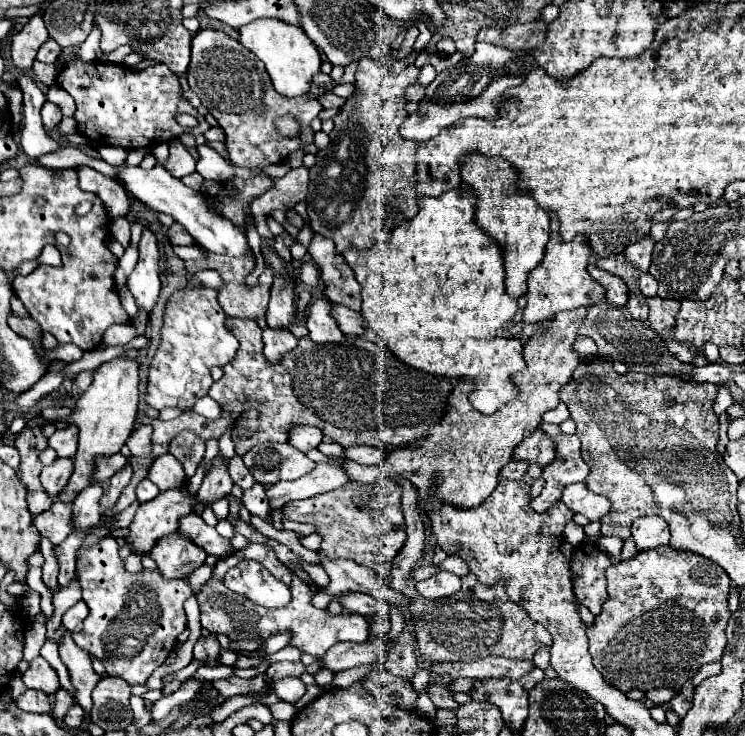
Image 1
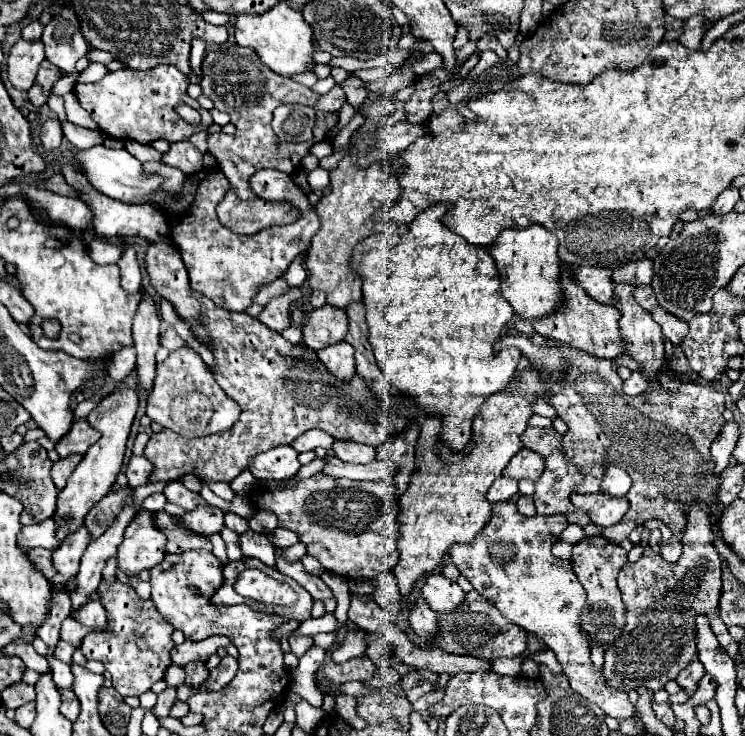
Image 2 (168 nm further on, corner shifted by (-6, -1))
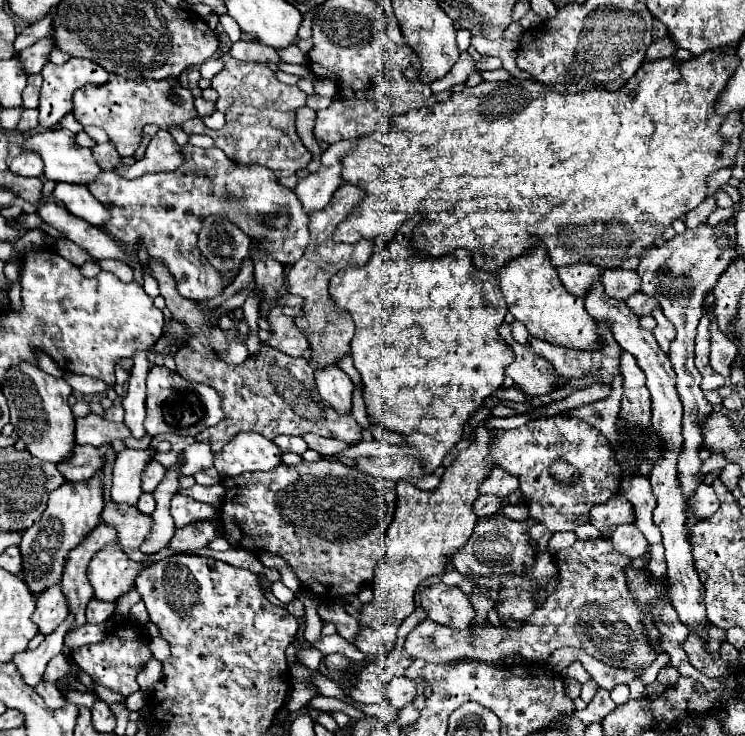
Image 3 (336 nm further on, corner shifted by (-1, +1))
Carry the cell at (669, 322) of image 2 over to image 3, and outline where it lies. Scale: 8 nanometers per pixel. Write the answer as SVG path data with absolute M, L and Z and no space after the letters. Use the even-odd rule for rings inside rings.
M655 309L653 317L655 317L655 321L657 321L657 327L653 329L653 335L655 335L659 347L663 349L663 353L669 355L669 345L671 345L671 341L675 339L675 327L667 321L667 317L663 315L661 309Z

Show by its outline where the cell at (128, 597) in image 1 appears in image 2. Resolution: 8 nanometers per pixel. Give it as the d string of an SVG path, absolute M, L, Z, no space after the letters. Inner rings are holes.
M102 579L96 593L100 595L100 603L108 611L108 627L104 631L90 631L84 637L80 649L86 659L104 663L106 671L112 675L114 689L120 691L122 697L138 697L156 681L160 681L166 669L172 665L170 651L176 647L176 643L172 641L174 627L156 611L152 599L140 599L130 585L124 585L118 579L110 585Z

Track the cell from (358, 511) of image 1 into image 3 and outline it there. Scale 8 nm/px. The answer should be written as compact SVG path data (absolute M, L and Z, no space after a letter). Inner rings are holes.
M301 461L299 465L277 465L265 473L223 477L221 485L225 487L225 503L219 509L219 523L223 537L231 547L245 547L255 555L261 555L263 551L279 555L295 571L301 587L317 597L337 599L359 595L361 585L373 579L373 571L385 555L383 531L393 521L397 501L393 481L371 477L341 461Z

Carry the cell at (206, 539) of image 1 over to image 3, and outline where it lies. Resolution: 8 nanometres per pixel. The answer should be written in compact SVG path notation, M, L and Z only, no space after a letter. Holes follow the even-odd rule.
M113 501L103 507L101 519L117 531L117 543L129 549L139 549L139 543L151 531L151 517L143 517L135 507Z

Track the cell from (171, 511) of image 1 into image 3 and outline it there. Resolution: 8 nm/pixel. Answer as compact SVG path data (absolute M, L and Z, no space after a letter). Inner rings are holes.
M111 543L103 553L95 553L87 567L87 579L93 587L93 599L117 601L127 593L139 575L141 565L127 559L119 543Z

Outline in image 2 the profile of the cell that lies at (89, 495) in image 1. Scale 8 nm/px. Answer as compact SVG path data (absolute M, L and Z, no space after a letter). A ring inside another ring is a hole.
M80 527L78 531L70 533L64 543L54 551L54 567L58 569L58 575L54 579L50 579L52 589L64 589L64 583L72 577L76 577L78 573L78 565L80 565L80 557L86 551L90 543L90 531L88 527Z

